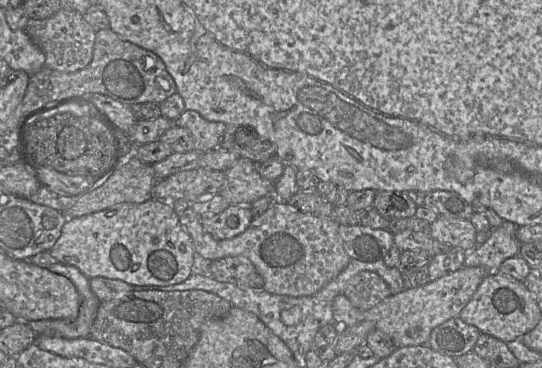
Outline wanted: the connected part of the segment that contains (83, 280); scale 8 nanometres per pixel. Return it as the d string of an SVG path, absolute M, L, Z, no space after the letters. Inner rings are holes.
M49 251L40 252L28 259L34 265L68 278L76 287L81 299L79 313L75 319L44 319L24 321L37 335L62 338L90 337L92 324L101 304L99 298L91 291L89 279L75 266L58 262Z

